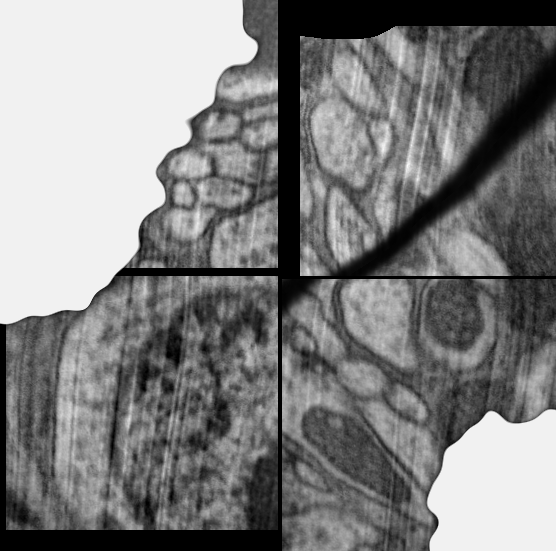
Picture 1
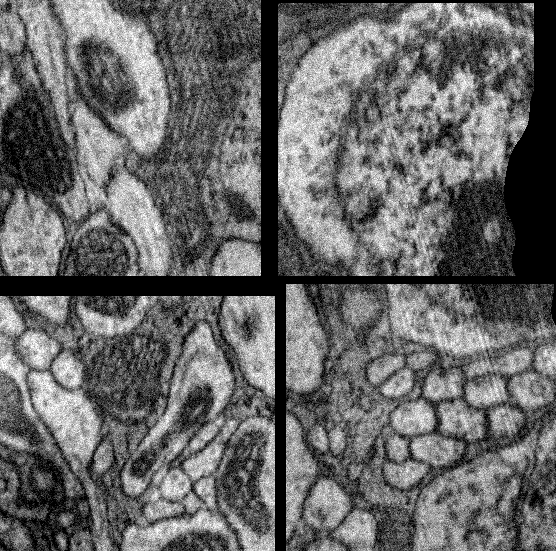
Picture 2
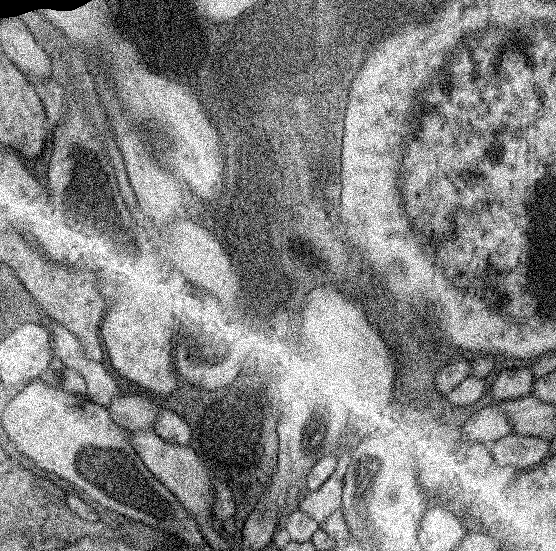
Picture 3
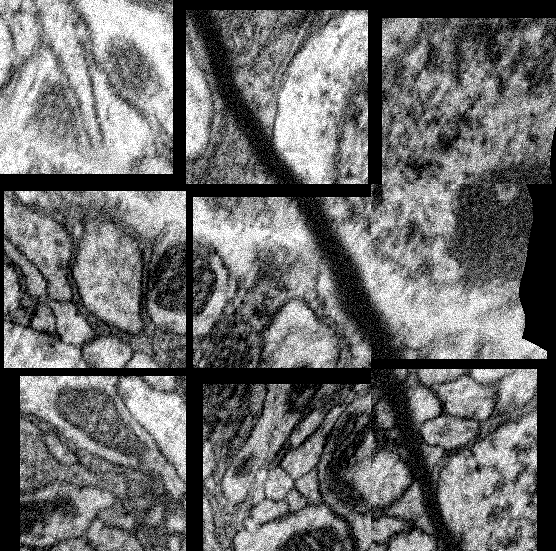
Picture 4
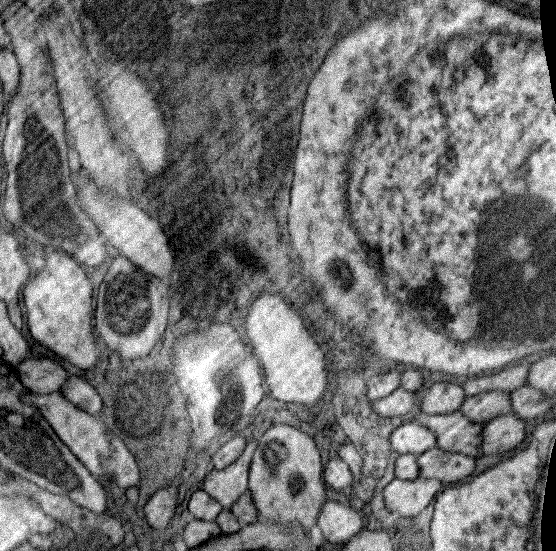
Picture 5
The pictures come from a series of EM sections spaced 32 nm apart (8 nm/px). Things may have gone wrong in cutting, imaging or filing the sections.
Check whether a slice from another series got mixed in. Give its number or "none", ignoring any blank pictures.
none

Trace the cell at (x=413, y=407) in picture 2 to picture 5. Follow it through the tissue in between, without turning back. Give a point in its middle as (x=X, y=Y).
(x=411, y=439)

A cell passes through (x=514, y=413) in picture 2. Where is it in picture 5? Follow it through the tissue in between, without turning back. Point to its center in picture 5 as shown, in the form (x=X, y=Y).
(x=499, y=436)

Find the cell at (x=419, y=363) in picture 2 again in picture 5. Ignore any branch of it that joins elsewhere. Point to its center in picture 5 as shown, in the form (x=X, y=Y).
(x=410, y=381)

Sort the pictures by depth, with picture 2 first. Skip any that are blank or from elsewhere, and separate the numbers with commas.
2, 4, 3, 1, 5

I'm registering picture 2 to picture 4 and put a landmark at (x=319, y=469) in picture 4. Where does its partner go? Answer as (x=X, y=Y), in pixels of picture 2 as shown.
(x=219, y=476)

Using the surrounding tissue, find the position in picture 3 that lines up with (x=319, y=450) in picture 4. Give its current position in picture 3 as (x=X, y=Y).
(x=338, y=493)

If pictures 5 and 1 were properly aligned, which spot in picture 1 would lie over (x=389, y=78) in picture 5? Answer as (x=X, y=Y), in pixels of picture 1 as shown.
(x=155, y=332)

